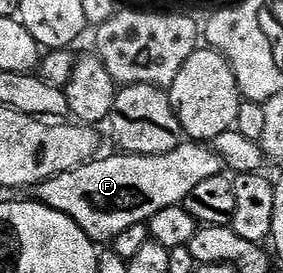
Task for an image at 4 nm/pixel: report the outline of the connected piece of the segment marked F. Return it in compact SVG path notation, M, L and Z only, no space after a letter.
M184 143L165 155L118 156L103 158L100 156L98 159L88 161L85 165L79 165L75 169L50 177L47 181L39 182L33 189L34 200L41 202L42 205L48 205L53 211L61 211L61 215L69 215L69 219L73 219L73 223L77 223L77 227L81 227L81 231L85 231L85 235L89 235L92 241L111 243L117 235L121 235L121 231L134 225L147 223L159 211L174 205L182 206L187 200L189 191L193 191L197 183L216 177L225 169L223 158L215 152L214 148L203 143Z

